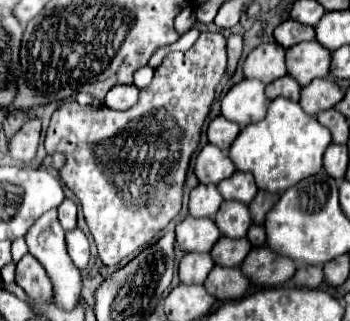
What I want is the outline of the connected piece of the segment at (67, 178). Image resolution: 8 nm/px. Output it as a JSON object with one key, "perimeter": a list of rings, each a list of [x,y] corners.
{"perimeter":[[[201,32],[187,52],[165,56],[153,82],[141,90],[135,108],[117,112],[99,106],[91,110],[67,100],[53,112],[45,150],[67,154],[67,164],[59,170],[59,176],[79,198],[105,266],[115,266],[131,252],[147,246],[179,214],[189,160],[199,146],[201,128],[225,64],[224,36],[221,32]]]}

